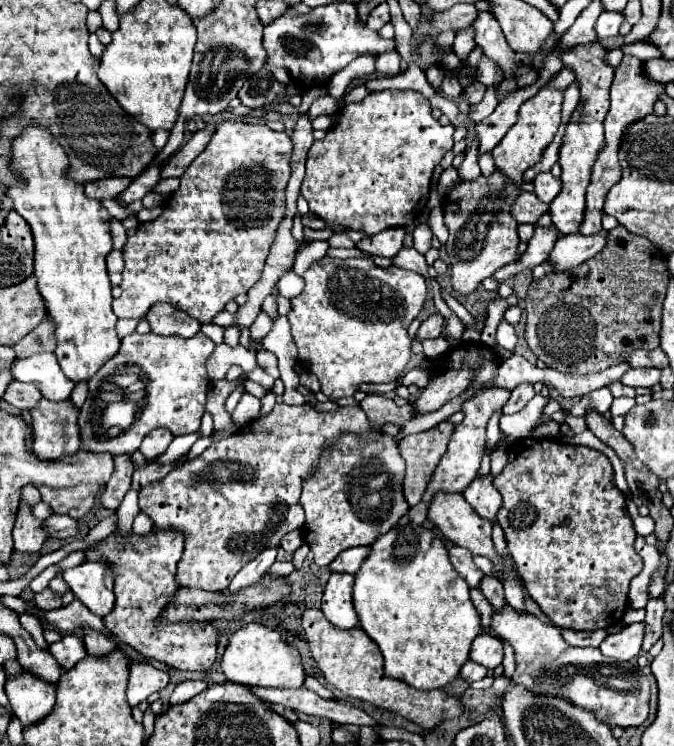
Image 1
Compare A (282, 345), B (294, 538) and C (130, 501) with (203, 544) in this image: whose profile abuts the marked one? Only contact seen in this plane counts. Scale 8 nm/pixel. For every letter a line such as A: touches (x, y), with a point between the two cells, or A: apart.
A: touches (293, 405)
B: touches (288, 533)
C: touches (137, 501)

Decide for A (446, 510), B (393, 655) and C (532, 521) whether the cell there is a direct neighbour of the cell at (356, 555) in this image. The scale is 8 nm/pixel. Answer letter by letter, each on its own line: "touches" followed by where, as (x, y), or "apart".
A: apart
B: touches (364, 560)
C: apart

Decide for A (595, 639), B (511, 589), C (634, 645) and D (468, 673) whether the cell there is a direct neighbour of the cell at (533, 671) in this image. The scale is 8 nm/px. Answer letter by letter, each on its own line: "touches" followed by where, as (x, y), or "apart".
A: touches (573, 644)
B: touches (515, 610)
C: touches (614, 658)
D: apart

